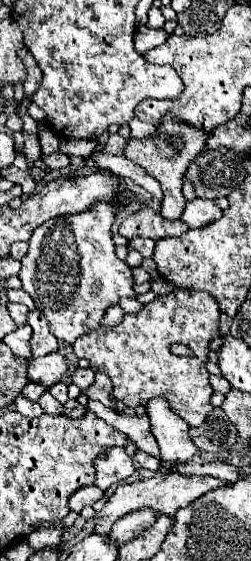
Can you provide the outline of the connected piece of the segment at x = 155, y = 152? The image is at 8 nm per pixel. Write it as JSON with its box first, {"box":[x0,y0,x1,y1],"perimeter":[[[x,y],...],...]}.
{"box":[123,115,207,219],"perimeter":[[[171,115],[163,117],[157,133],[153,137],[145,137],[145,139],[129,139],[125,145],[123,155],[127,159],[131,159],[133,163],[141,165],[151,177],[155,177],[161,183],[163,189],[163,203],[161,203],[161,215],[165,219],[179,219],[183,209],[185,209],[185,199],[181,193],[181,185],[183,185],[183,175],[185,175],[185,167],[189,165],[189,161],[203,151],[205,143],[207,143],[207,133],[201,129],[191,127],[185,121],[175,121]]]}

